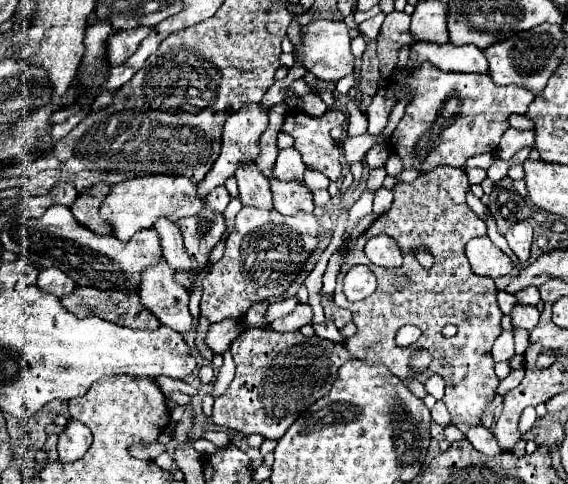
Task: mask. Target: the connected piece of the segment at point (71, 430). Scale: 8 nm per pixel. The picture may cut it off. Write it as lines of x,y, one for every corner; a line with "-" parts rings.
71,419
65,427
65,431
59,433
59,443
57,443
59,459
75,461
81,455
85,455
89,445
91,445
91,431
81,421

